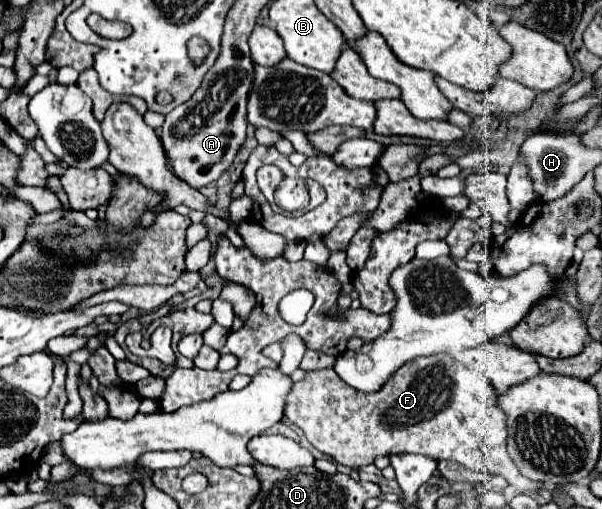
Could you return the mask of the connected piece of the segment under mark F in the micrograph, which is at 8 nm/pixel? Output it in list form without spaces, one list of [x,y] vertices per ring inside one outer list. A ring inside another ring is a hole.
[[[446,354],[418,356],[412,362],[406,362],[394,374],[394,380],[388,380],[380,390],[368,394],[354,390],[352,386],[344,386],[332,368],[308,372],[304,380],[294,382],[284,416],[304,432],[316,450],[336,458],[336,462],[350,468],[374,464],[378,456],[420,454],[432,460],[454,460],[472,472],[498,474],[506,478],[506,482],[518,492],[550,490],[544,482],[524,478],[510,460],[506,452],[506,418],[504,412],[496,406],[496,392],[492,390],[492,384],[484,378],[484,374],[468,372]]]

